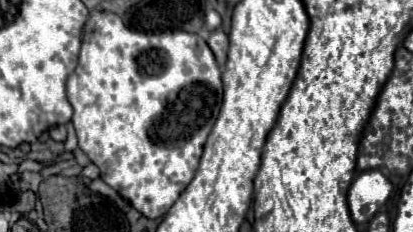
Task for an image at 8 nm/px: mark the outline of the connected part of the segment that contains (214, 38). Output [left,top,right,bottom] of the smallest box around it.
[207,28,229,68]

